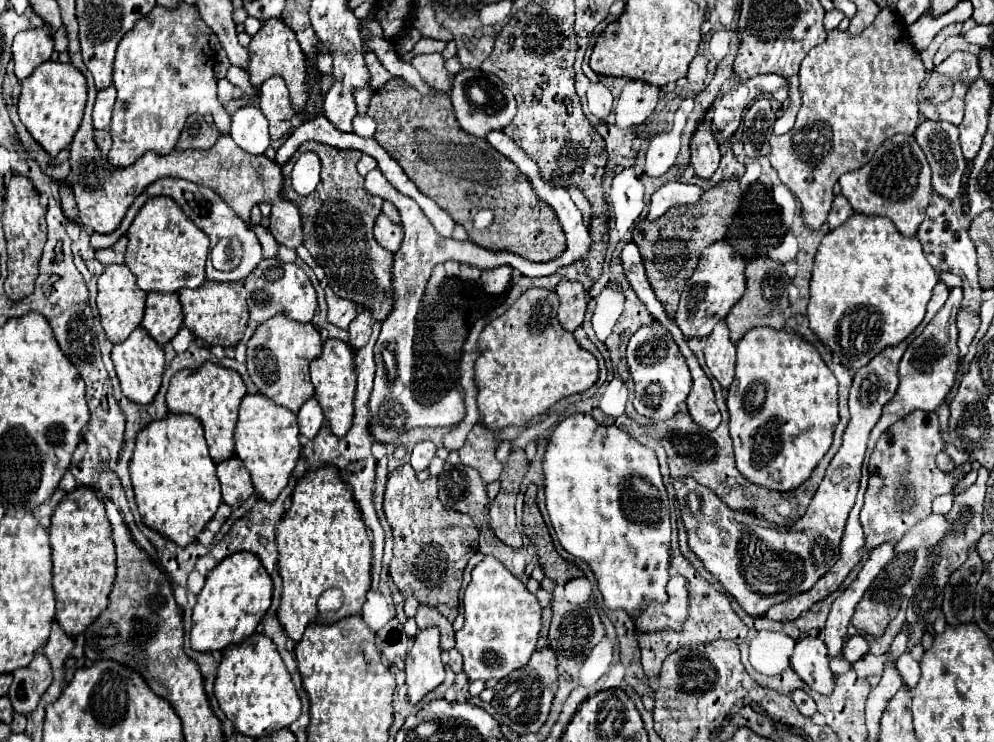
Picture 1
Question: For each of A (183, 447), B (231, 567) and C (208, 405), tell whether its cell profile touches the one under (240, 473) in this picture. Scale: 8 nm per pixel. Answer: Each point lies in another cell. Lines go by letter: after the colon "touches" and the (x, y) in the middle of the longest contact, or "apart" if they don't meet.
A: touches (218, 482)
B: apart
C: touches (225, 459)

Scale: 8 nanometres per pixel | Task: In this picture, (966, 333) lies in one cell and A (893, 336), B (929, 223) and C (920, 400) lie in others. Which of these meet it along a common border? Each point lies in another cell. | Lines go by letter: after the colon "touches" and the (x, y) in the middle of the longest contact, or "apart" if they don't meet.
A: apart
B: touches (968, 310)
C: touches (957, 333)

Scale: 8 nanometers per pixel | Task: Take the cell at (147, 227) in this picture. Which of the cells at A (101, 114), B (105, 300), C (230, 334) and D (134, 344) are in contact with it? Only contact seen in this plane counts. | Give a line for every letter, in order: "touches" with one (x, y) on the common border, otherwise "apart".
A: apart
B: touches (135, 278)
C: touches (191, 288)
D: apart

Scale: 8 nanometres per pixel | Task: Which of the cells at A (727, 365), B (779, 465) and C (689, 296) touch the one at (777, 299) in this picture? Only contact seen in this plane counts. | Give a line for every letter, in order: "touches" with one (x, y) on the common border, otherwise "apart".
A: touches (729, 330)
B: touches (760, 326)
C: touches (743, 292)

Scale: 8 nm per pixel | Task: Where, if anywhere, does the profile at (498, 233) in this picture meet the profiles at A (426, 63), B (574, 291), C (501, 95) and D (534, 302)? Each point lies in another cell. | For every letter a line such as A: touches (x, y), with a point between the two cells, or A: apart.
A: touches (440, 90)
B: apart
C: touches (459, 122)
D: apart

